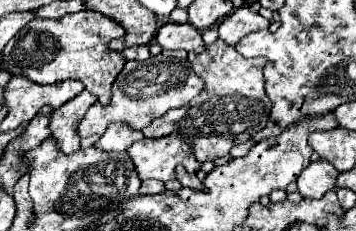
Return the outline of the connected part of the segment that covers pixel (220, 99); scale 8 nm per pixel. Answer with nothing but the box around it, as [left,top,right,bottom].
[142,39,272,163]

